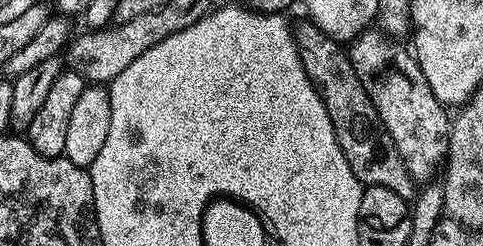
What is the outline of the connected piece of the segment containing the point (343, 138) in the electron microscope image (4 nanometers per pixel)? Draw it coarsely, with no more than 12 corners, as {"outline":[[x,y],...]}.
{"outline":[[309,19],[293,34],[336,143],[364,187],[414,182],[349,52]]}

